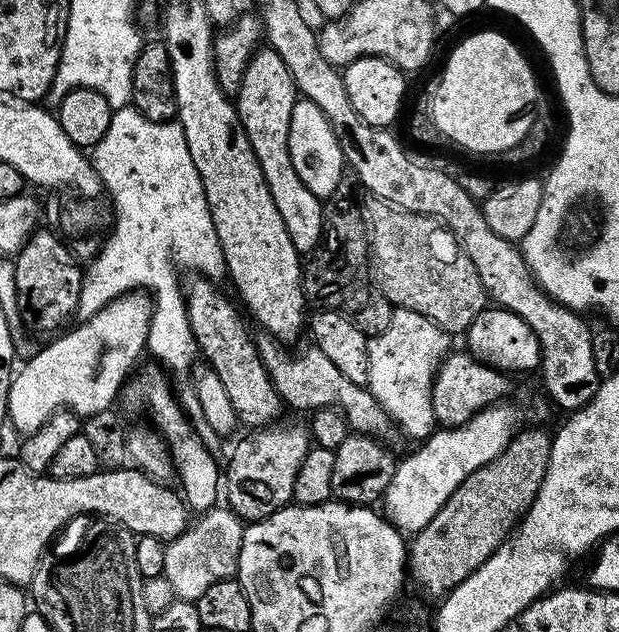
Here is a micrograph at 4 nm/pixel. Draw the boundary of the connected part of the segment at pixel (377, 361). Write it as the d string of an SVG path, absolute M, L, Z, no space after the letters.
M392 309L389 328L367 343L369 380L367 389L387 410L392 423L414 440L422 440L437 429L433 412L433 384L440 362L452 349L452 335L441 329L421 312Z

